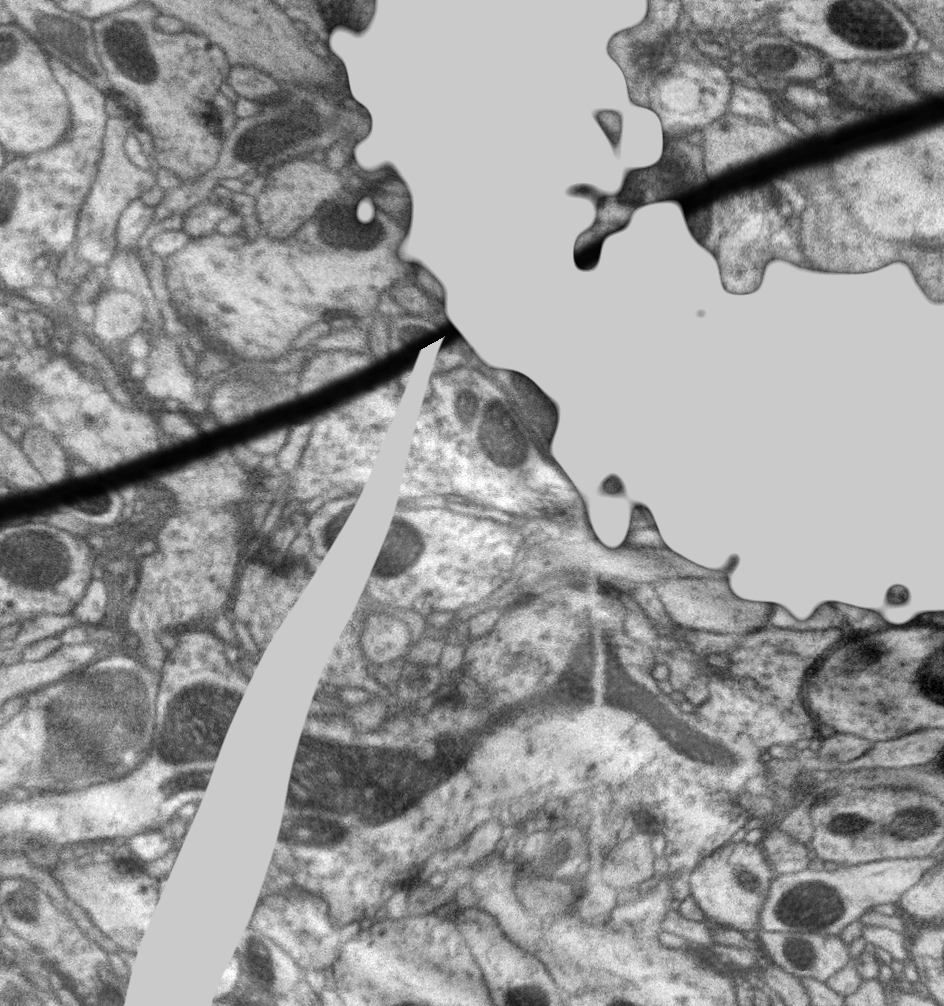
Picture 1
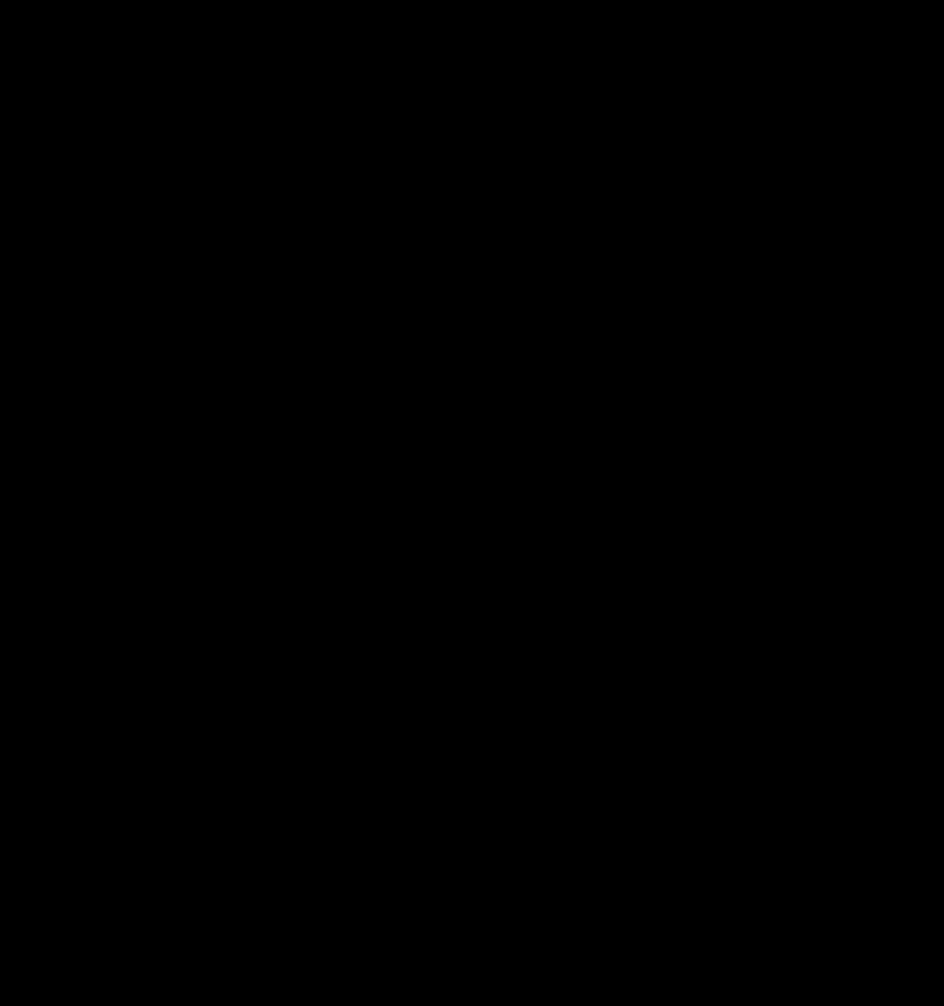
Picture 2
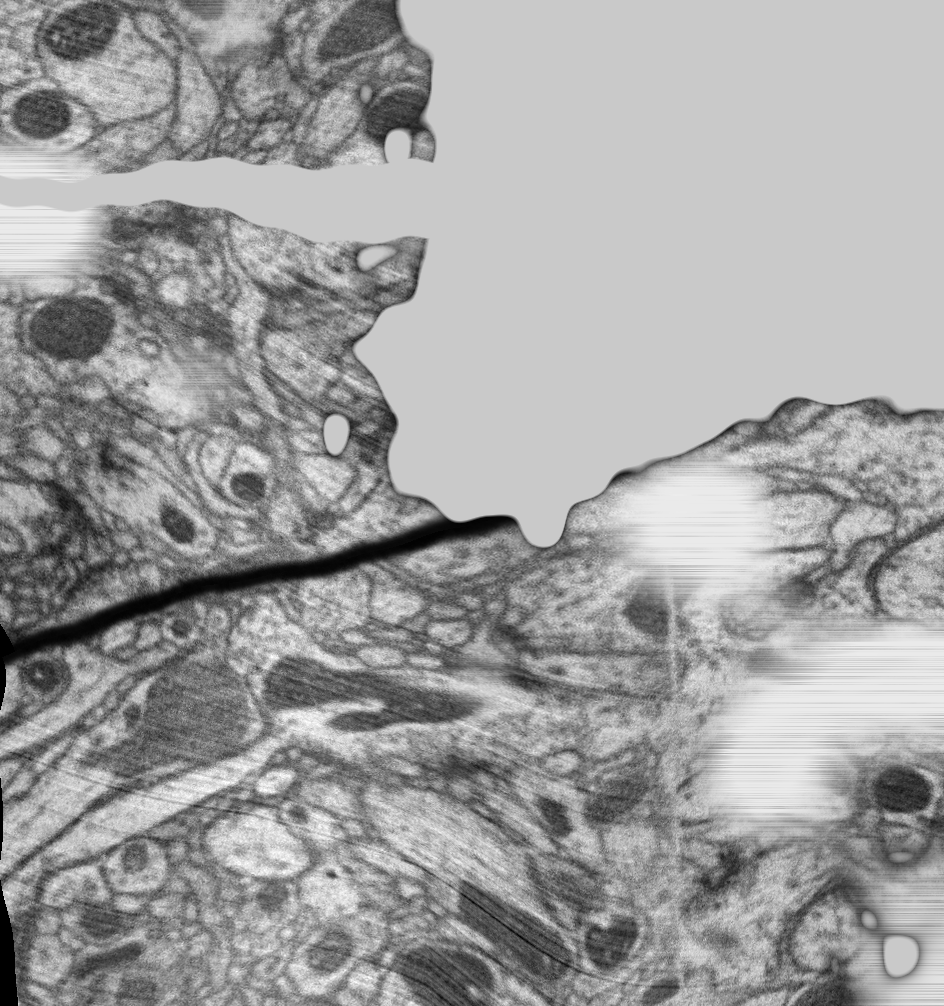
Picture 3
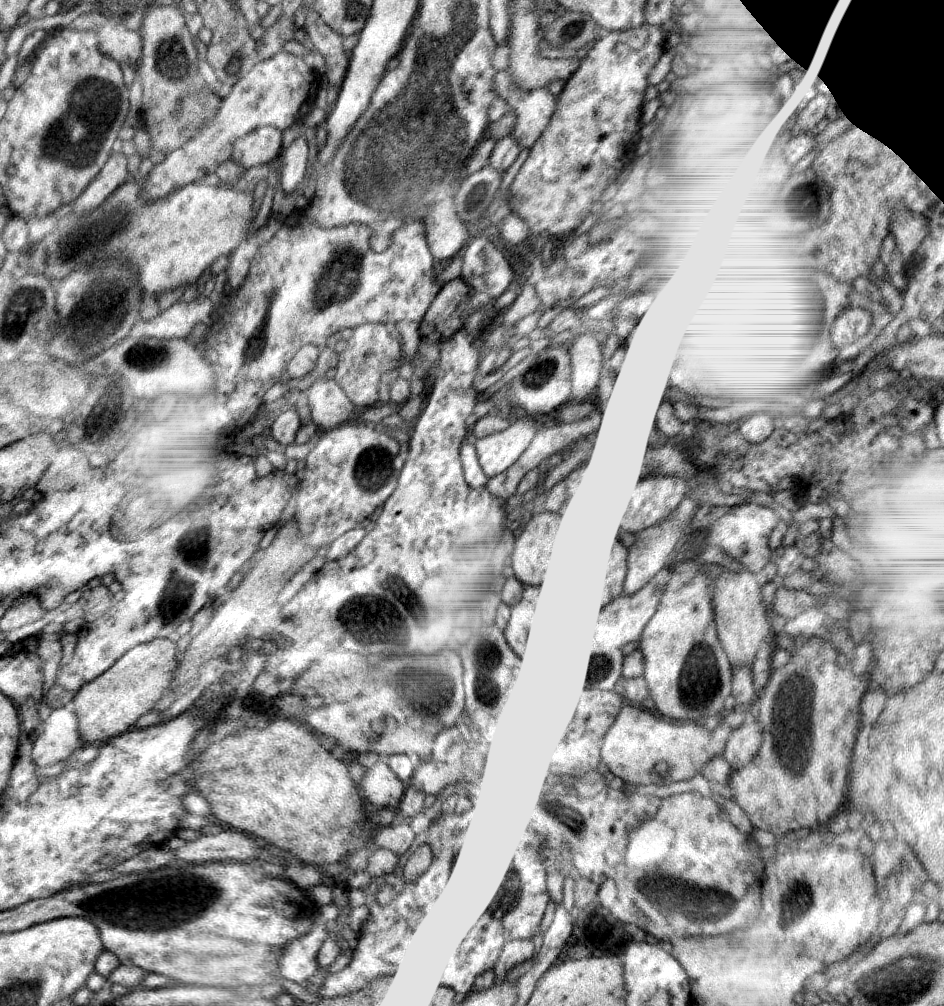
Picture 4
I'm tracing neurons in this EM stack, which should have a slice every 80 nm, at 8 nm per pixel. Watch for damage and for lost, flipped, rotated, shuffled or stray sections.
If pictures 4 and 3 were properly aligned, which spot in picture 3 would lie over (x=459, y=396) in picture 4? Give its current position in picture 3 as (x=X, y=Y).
(x=308, y=549)

